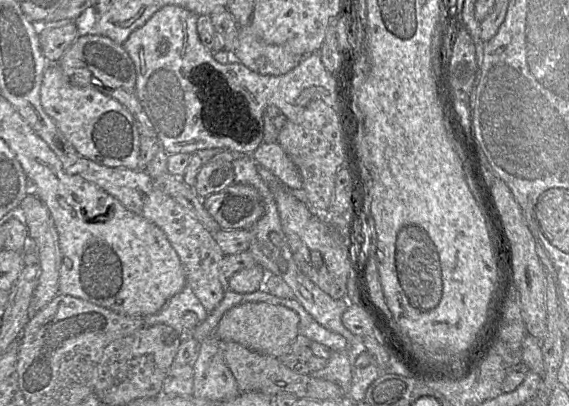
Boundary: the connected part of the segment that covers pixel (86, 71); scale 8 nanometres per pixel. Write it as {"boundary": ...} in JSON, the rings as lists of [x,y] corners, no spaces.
{"boundary":[[[103,35],[78,36],[58,62],[52,64],[61,68],[70,84],[95,88],[119,101],[133,116],[140,136],[156,138],[156,132],[137,98],[135,66],[123,45]]]}

